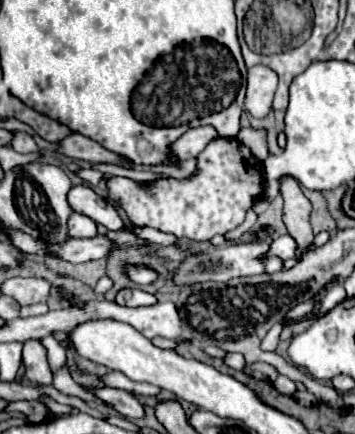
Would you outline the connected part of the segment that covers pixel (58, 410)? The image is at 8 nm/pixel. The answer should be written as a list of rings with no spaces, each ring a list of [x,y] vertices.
[[[47,395],[42,396],[39,401],[45,404],[56,417],[68,415],[73,410],[73,407],[63,404],[61,405]]]

